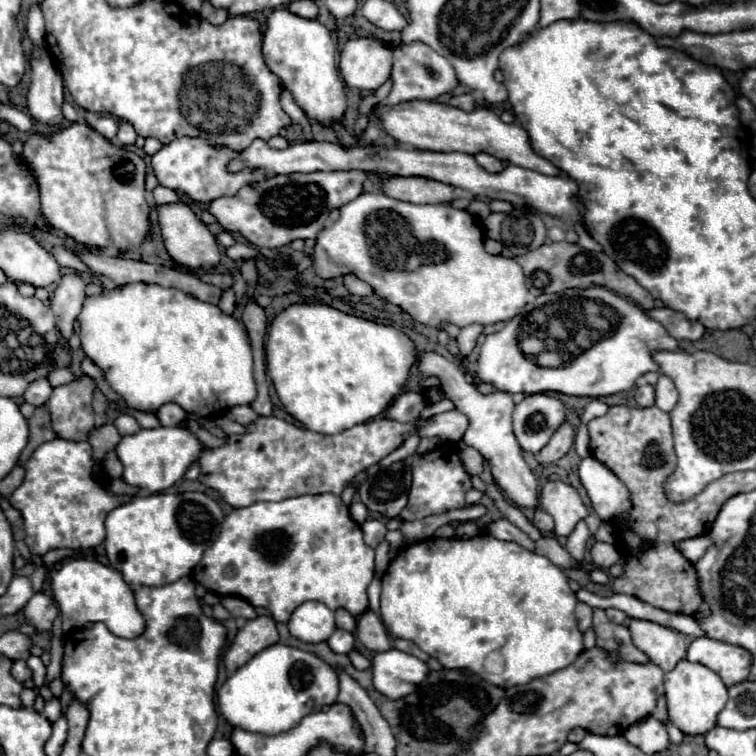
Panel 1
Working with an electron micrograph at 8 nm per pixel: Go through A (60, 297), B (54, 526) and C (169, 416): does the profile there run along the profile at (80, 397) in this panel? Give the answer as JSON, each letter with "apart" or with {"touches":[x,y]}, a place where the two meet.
{"A":"apart","B":{"touches":[71,439]},"C":"apart"}

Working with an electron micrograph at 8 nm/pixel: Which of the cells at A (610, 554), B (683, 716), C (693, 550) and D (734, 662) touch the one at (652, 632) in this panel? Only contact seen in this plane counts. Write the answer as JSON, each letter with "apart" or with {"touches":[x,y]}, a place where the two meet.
{"A":"apart","B":{"touches":[675,665]},"C":"apart","D":{"touches":[686,650]}}

